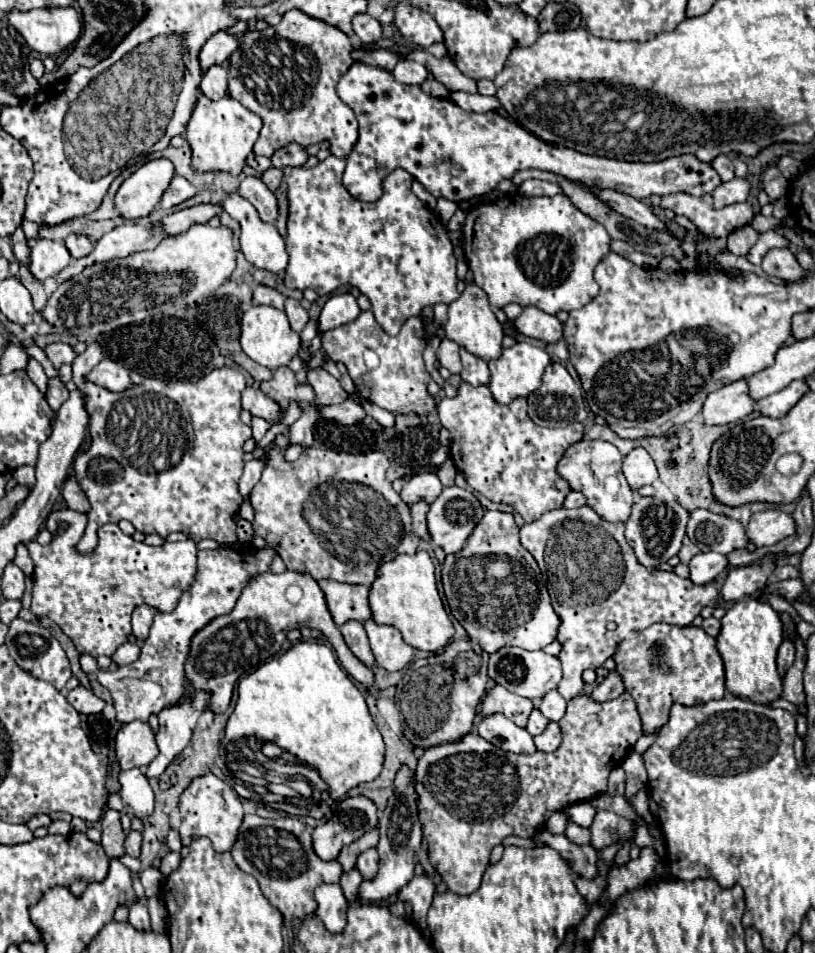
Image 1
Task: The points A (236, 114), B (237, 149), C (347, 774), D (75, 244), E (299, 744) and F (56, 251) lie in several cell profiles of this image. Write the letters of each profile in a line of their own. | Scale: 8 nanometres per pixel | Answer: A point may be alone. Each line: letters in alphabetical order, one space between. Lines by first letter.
A B
C E
D
F

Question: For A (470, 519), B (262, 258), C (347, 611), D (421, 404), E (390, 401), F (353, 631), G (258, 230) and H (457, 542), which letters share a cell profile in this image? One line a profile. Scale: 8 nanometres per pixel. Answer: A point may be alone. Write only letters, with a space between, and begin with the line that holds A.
A H
B G
C
D E
F

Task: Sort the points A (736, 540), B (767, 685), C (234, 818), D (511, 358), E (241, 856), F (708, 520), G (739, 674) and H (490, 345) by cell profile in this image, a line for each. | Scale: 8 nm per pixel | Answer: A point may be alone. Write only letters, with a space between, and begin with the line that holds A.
A F
B G
C
D
E
H

